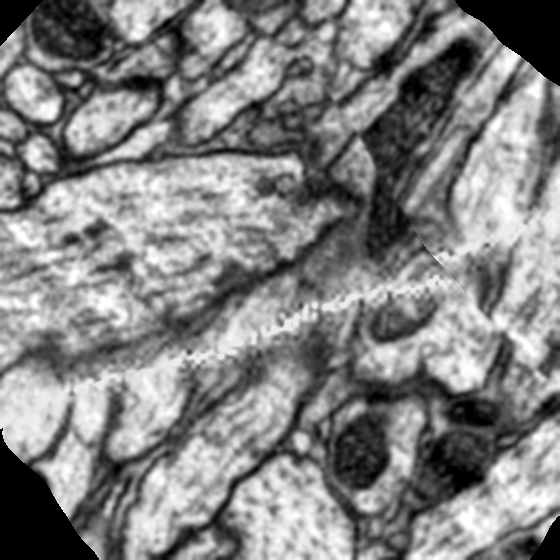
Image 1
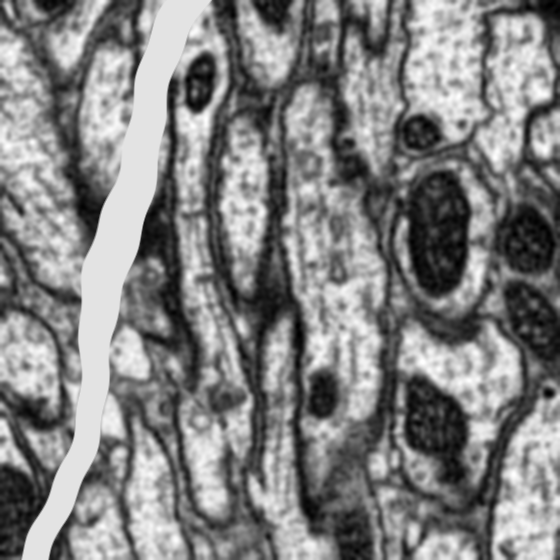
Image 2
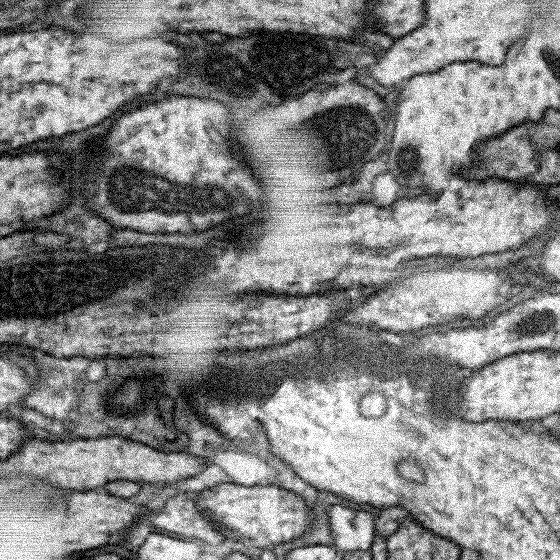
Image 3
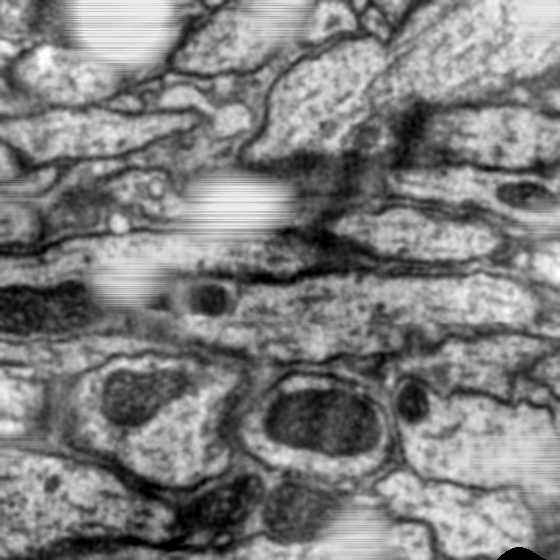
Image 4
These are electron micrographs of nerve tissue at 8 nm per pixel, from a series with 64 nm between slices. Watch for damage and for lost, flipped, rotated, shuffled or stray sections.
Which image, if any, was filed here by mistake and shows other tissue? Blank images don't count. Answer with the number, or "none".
none

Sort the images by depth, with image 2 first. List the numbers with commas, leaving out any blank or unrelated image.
2, 4, 3, 1

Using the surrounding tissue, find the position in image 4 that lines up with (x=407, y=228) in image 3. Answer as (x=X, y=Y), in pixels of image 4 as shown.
(x=403, y=329)

